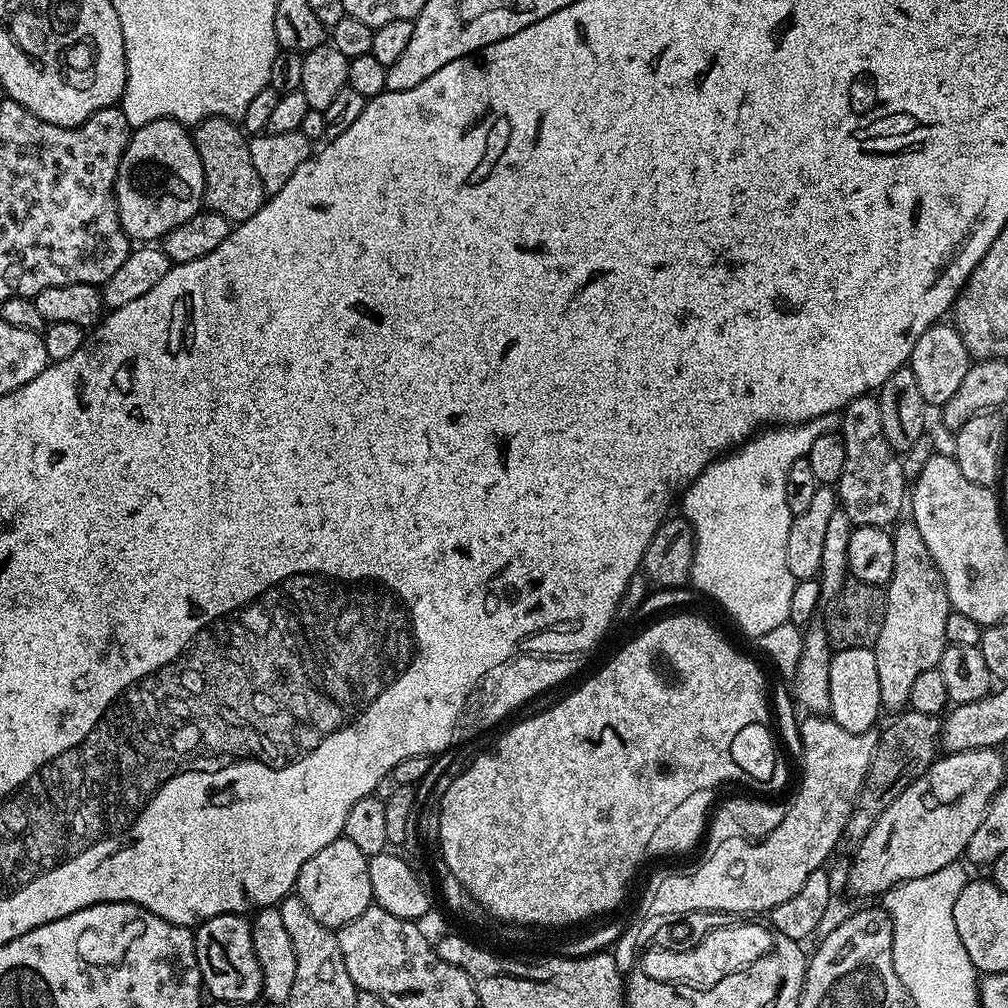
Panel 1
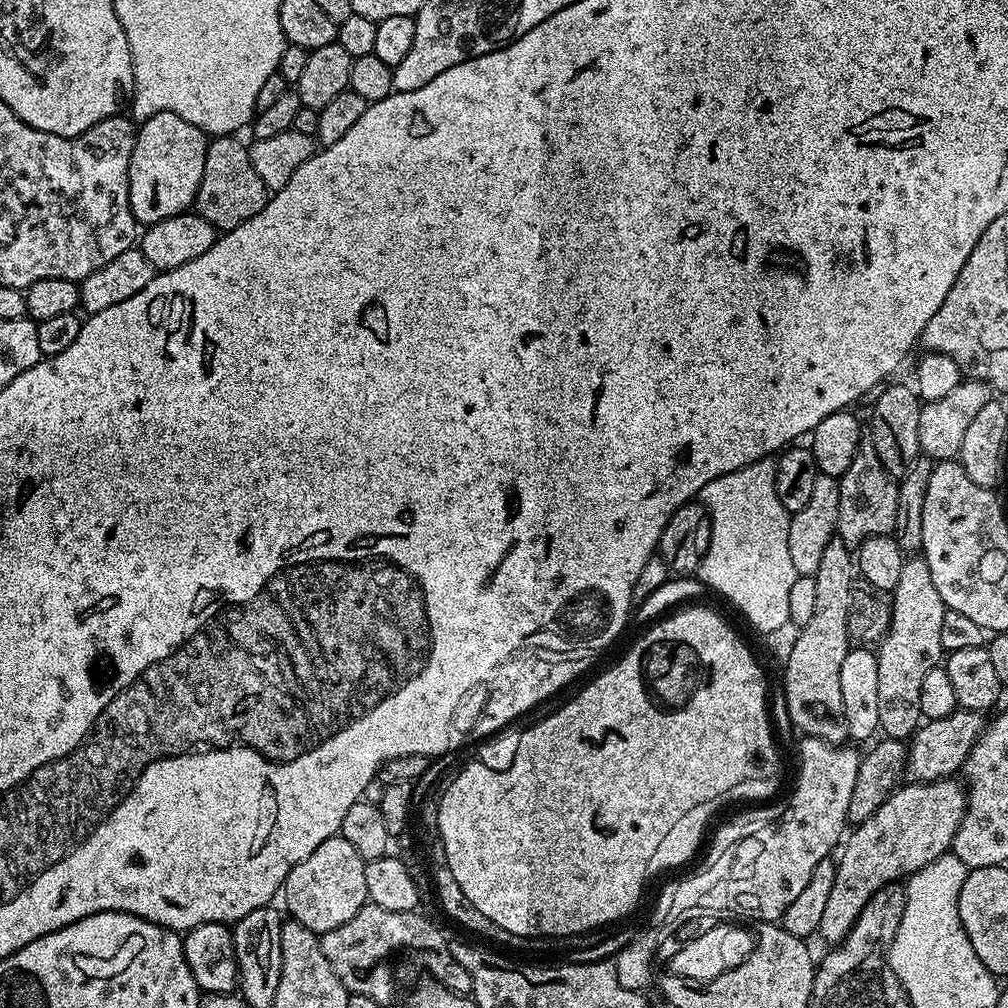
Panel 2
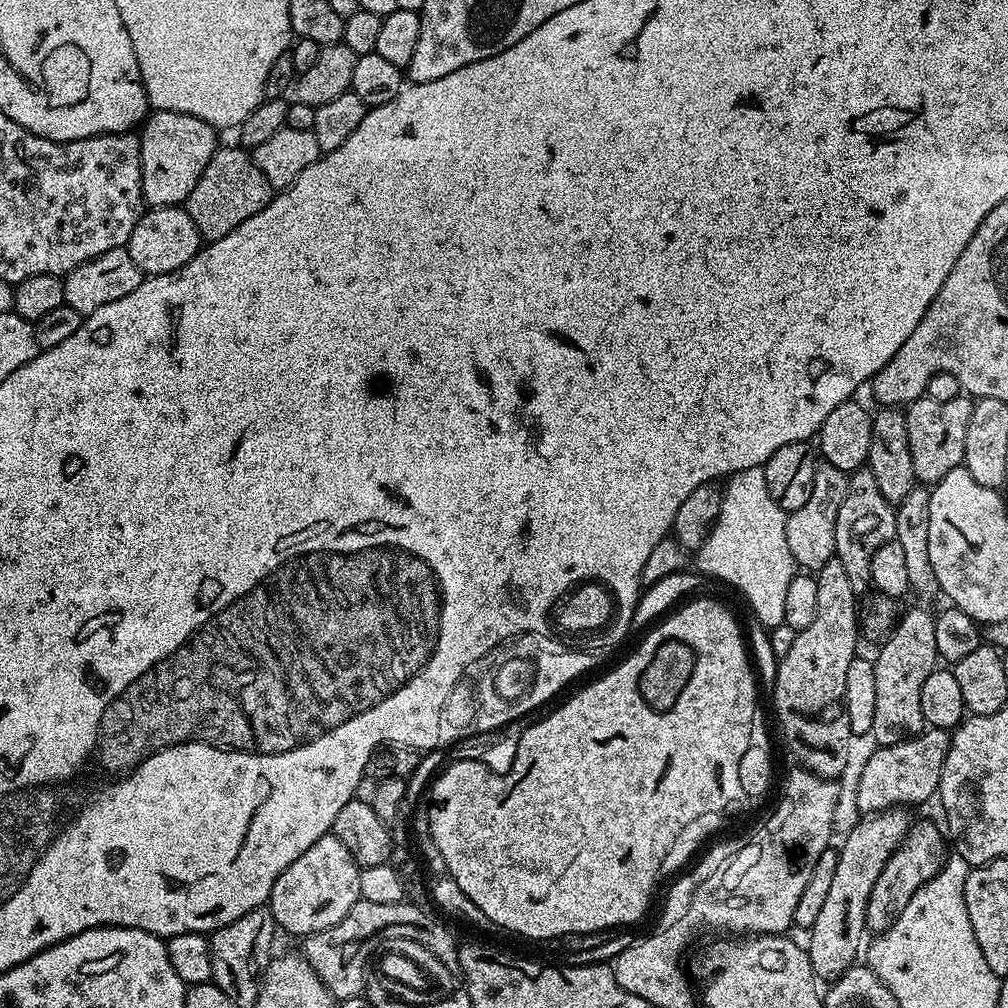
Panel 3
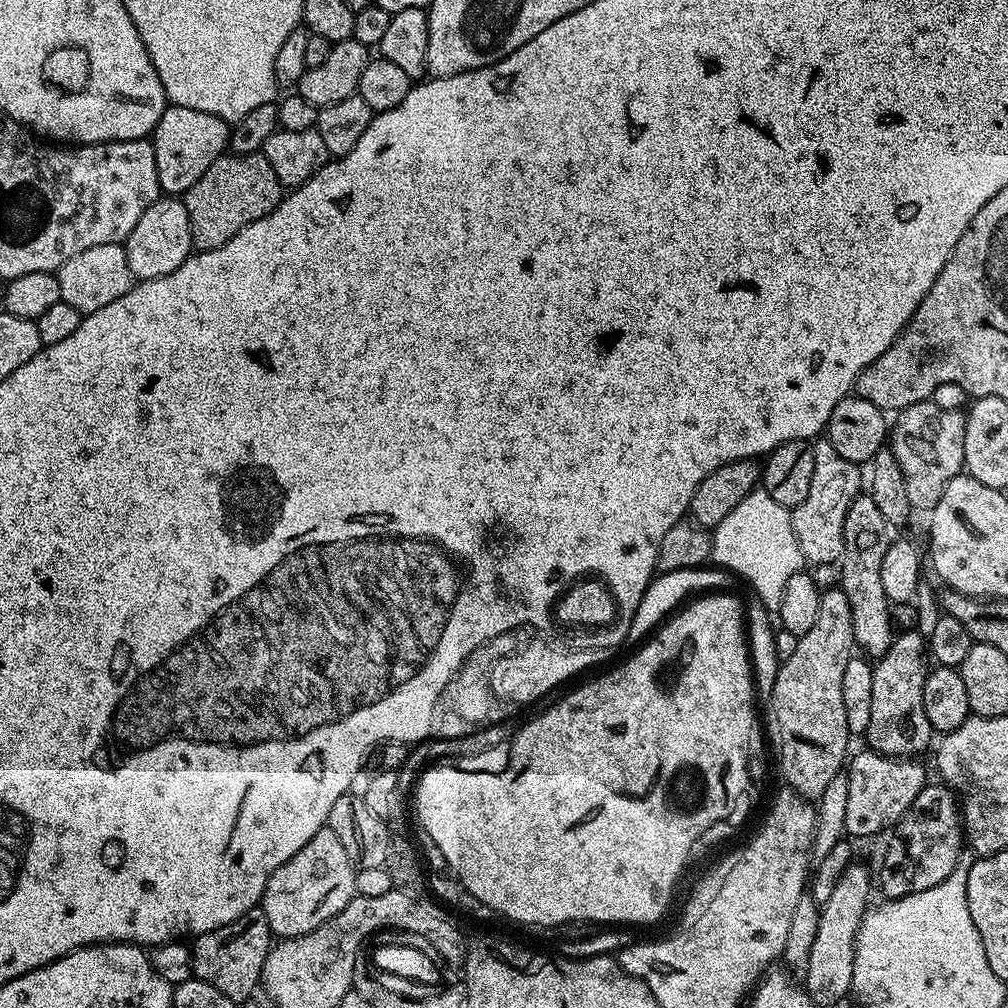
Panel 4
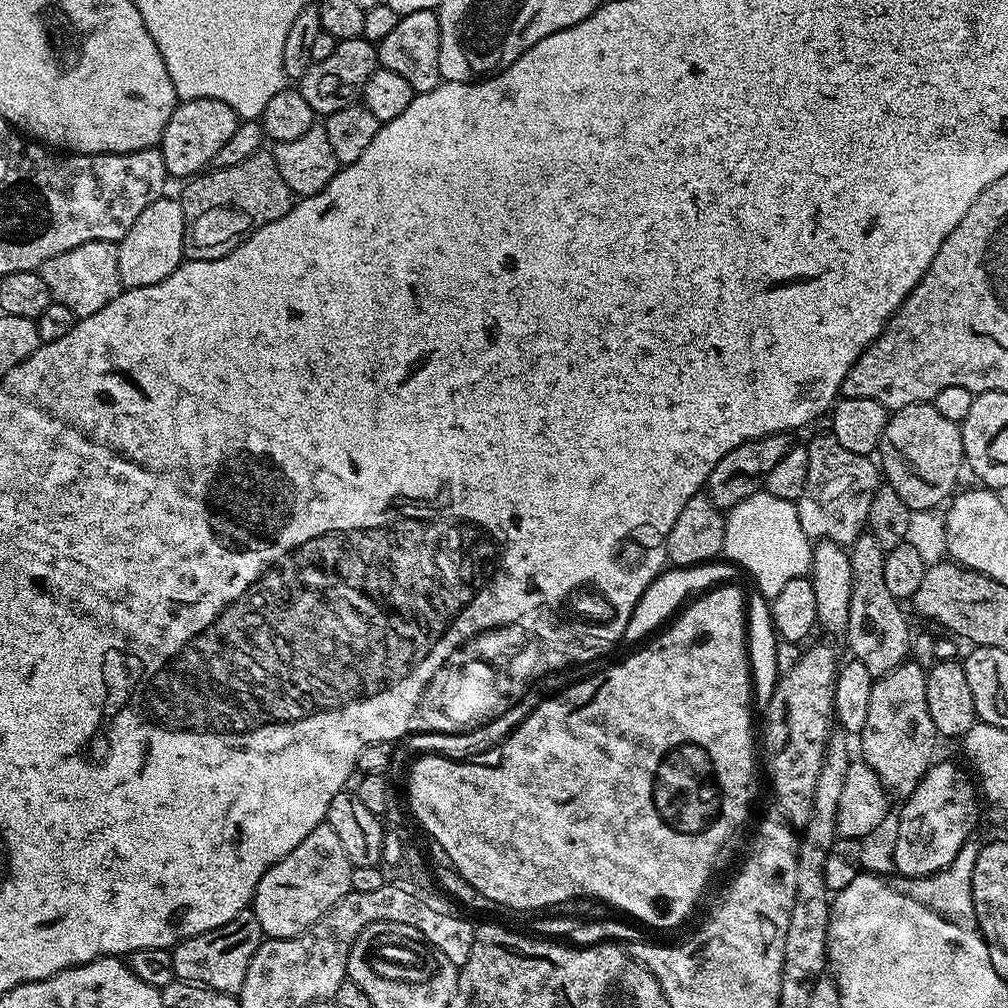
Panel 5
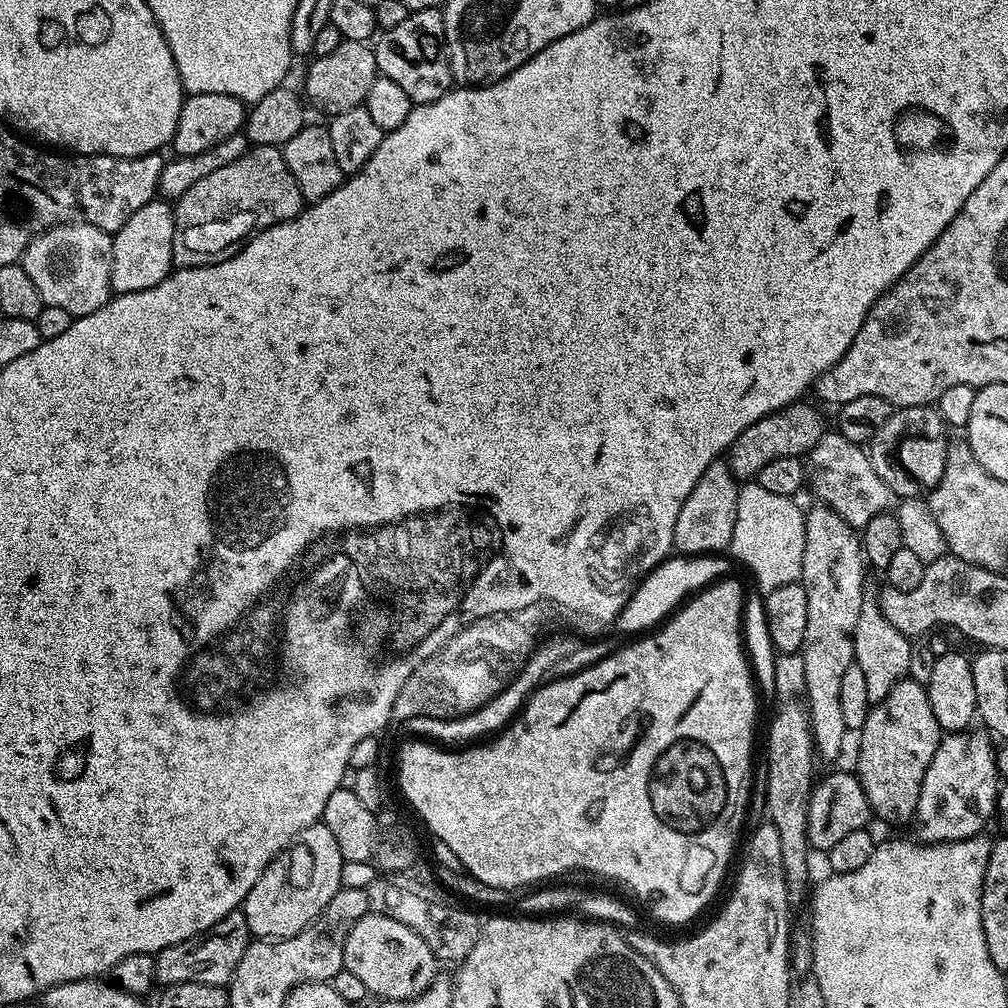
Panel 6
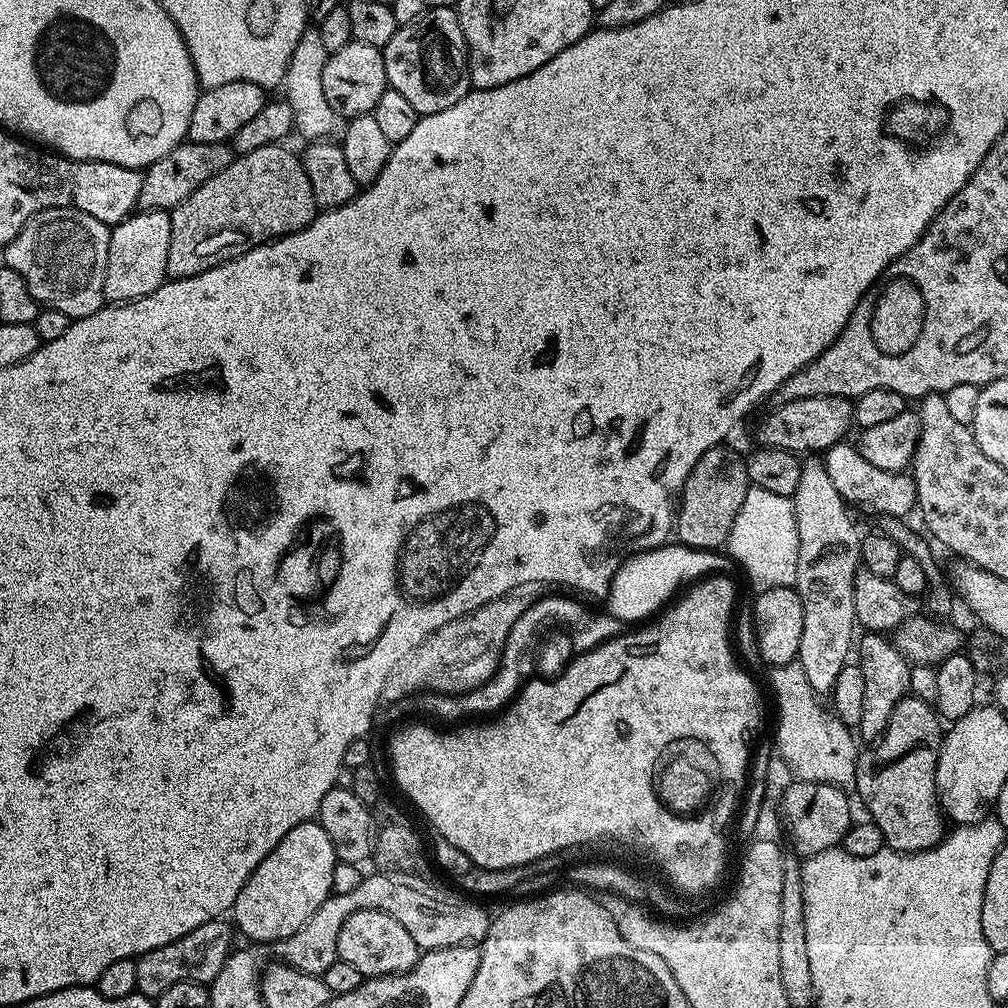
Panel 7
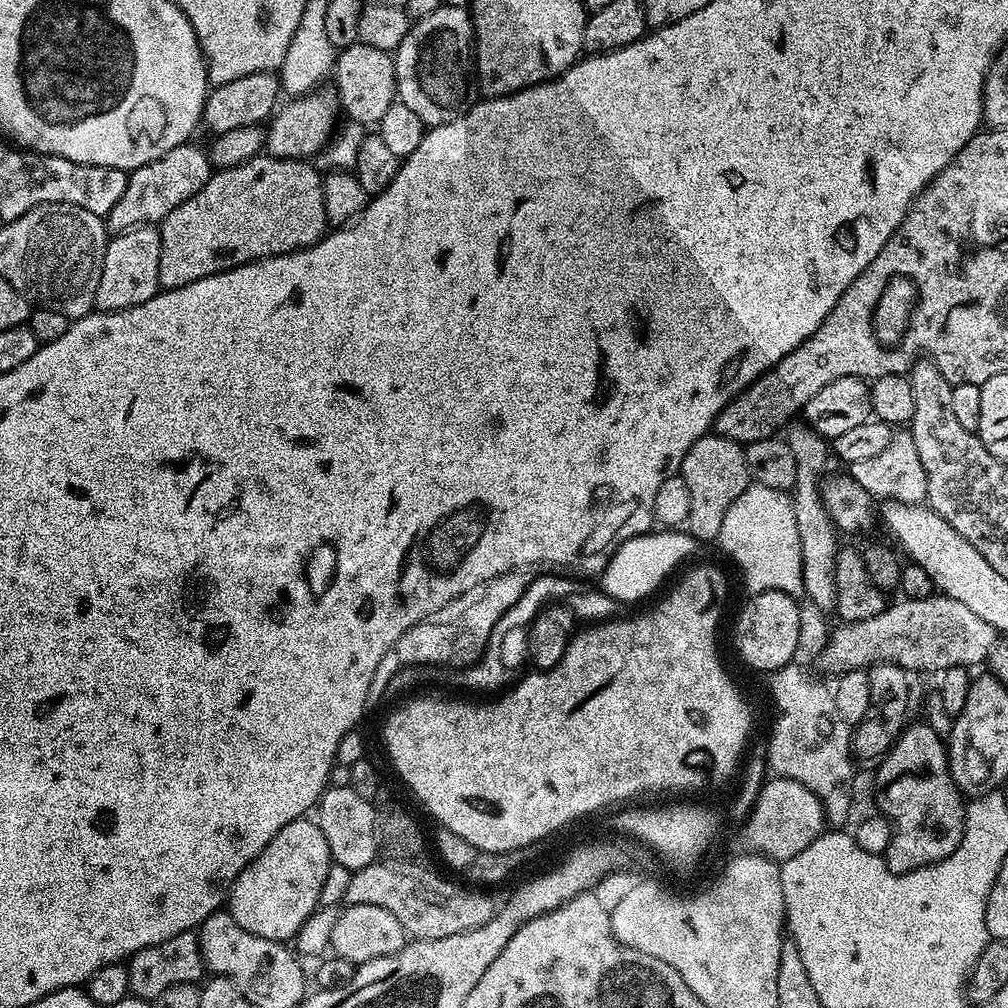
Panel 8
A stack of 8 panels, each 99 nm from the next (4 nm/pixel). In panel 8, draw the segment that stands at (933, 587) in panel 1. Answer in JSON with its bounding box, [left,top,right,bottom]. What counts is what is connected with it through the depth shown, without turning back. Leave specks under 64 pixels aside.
[875,723,966,872]

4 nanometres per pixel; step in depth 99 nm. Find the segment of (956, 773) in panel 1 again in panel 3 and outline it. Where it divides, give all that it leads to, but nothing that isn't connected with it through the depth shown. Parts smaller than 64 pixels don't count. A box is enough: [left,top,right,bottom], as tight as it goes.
[806,808,910,982]

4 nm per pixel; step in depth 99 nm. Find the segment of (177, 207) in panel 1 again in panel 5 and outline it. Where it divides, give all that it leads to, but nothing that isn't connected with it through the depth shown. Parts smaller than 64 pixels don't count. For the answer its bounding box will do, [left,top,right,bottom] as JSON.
[158,98,240,178]

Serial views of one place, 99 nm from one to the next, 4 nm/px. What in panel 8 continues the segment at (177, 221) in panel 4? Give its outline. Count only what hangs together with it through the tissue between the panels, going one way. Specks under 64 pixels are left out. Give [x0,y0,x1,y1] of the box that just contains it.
[96,227,162,312]

